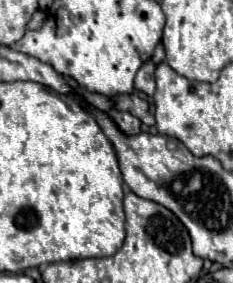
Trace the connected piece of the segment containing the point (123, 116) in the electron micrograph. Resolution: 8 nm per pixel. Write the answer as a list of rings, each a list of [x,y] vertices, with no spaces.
[[[110,109],[108,111],[108,115],[114,119],[114,123],[124,131],[124,133],[128,133],[128,135],[136,135],[136,133],[140,133],[142,129],[142,121],[138,119],[138,117],[134,117],[134,115],[130,115],[128,111],[118,111],[118,109]]]

